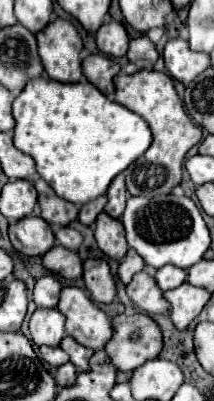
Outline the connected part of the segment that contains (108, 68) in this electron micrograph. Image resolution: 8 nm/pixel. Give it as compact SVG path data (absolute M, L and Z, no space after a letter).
M90 54L82 62L84 76L110 100L114 100L114 76L120 72L120 66L102 54Z

